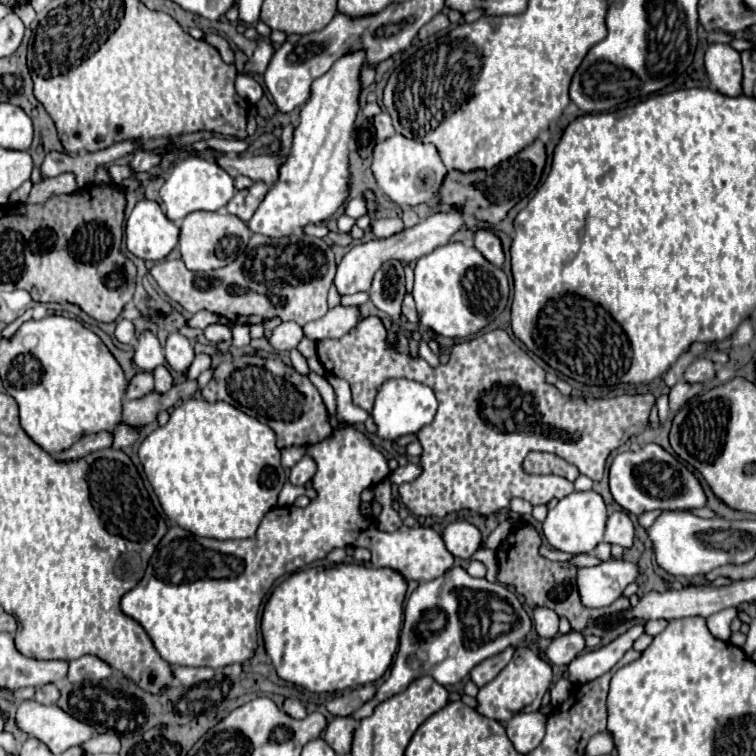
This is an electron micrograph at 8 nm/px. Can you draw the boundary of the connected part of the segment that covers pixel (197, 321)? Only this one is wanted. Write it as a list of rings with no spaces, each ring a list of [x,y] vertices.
[[[206,310],[194,314],[194,316],[188,320],[188,324],[190,324],[190,326],[196,326],[196,328],[206,328],[206,326],[210,326],[210,324],[214,324],[214,322],[218,322],[218,316],[212,314],[212,312],[206,312]]]

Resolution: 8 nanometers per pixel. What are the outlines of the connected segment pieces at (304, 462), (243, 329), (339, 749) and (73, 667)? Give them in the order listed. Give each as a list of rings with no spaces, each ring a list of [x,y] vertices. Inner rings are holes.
[[[304,456],[304,458],[292,468],[292,472],[290,472],[289,475],[289,481],[292,482],[294,486],[304,486],[308,480],[312,480],[314,472],[316,472],[314,460],[312,460],[310,456]]]
[[[234,324],[232,328],[232,345],[242,347],[251,341],[249,326],[244,324]]]
[[[338,716],[332,722],[328,722],[326,732],[324,732],[324,740],[332,746],[332,750],[336,754],[348,754],[354,728],[356,728],[356,720],[352,716],[344,716],[344,718]]]
[[[82,656],[72,660],[68,666],[68,682],[82,682],[82,680],[102,680],[112,674],[112,668],[96,656]]]

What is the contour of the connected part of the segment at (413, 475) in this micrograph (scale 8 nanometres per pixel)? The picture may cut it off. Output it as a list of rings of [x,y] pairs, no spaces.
[[[408,462],[406,466],[396,468],[388,478],[390,478],[390,482],[394,482],[394,484],[404,484],[404,482],[416,480],[416,478],[420,476],[420,472],[422,472],[422,468],[420,468],[418,462]]]

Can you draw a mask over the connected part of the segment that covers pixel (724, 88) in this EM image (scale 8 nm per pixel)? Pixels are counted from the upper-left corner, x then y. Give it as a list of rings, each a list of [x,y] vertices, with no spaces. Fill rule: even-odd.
[[[710,44],[704,62],[710,84],[718,92],[726,96],[742,94],[742,66],[738,50],[734,50],[730,44]]]

